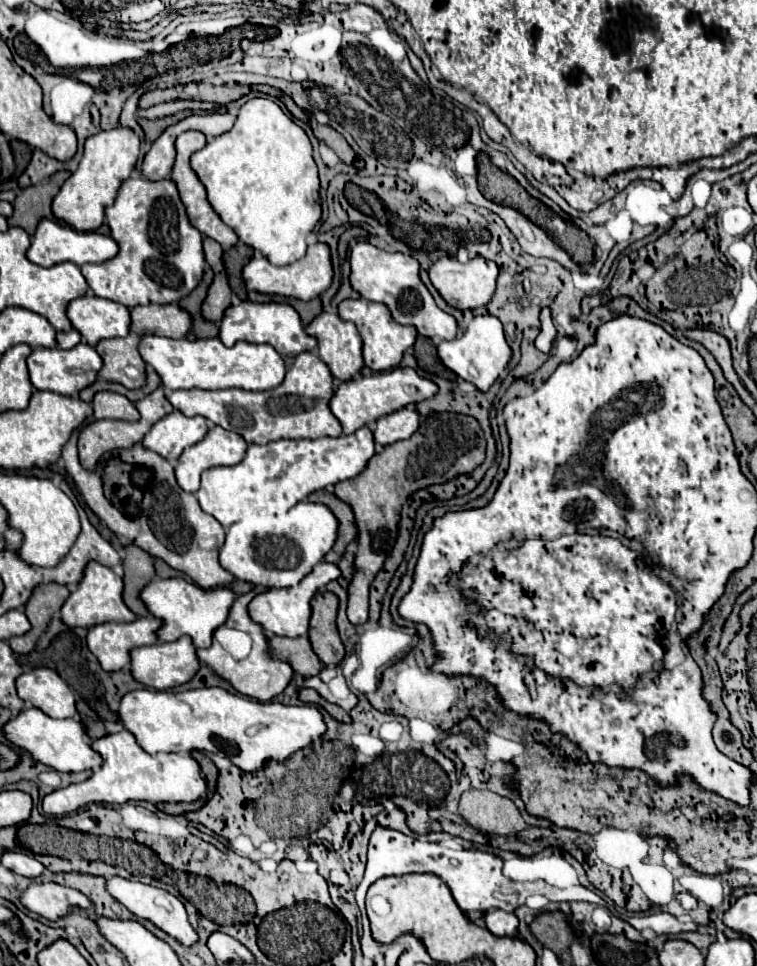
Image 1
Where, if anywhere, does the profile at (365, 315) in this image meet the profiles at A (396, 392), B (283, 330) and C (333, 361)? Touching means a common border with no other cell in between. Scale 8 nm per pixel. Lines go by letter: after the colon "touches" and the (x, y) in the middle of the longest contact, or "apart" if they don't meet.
A: touches (385, 370)
B: apart
C: touches (358, 334)

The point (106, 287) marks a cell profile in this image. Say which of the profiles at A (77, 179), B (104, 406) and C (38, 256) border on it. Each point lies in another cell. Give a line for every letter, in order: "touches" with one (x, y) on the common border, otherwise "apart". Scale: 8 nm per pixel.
A: touches (115, 197)
B: apart
C: touches (109, 258)

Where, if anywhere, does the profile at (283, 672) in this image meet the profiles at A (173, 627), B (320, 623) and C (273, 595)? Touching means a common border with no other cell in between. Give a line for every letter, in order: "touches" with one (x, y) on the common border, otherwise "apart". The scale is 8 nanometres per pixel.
A: touches (228, 610)
B: apart
C: touches (248, 613)

